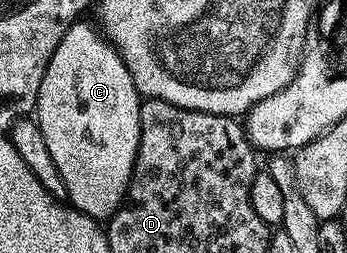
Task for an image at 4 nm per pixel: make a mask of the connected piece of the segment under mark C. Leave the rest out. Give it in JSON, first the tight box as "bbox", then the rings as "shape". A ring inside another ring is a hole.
{"bbox":[33,22,141,221],"shape":[[[75,22],[65,37],[61,37],[45,69],[45,77],[41,77],[33,118],[41,129],[41,137],[45,137],[45,146],[53,157],[53,165],[57,165],[57,173],[61,173],[61,181],[65,181],[66,198],[70,206],[89,219],[107,221],[123,206],[131,174],[135,172],[141,96],[115,48],[101,38],[96,30],[94,32],[82,23]]]}

